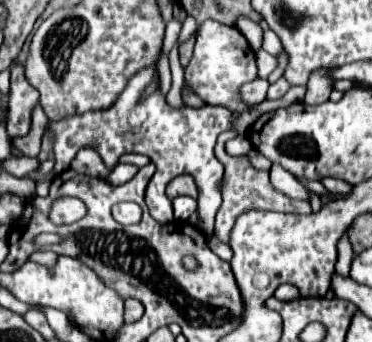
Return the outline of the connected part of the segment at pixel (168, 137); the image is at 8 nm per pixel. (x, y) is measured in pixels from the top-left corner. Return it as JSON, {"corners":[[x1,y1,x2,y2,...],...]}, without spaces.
{"corners":[[157,64,147,66,147,70,139,70,137,74,133,74,125,90,107,110,71,114,57,122,49,122,49,130,53,134,55,170,57,172,67,170,71,160,81,148,93,148,95,152,99,152,99,156,107,166,115,166,119,162,119,156,125,152,145,154,157,166,145,192,149,214,161,224,171,222,171,200,165,194,165,186,175,176,189,174,195,178,199,188,201,230,207,236,213,236,213,220,221,206,221,192,217,190,217,182,221,182,223,178,223,164,215,156,215,142,221,132,233,130,235,124,233,112,219,106,173,108,167,104,165,96,161,94,159,78,157,78,157,90,153,90,153,94,143,98,145,90,149,88,149,82,153,82,153,74,159,74]]}

